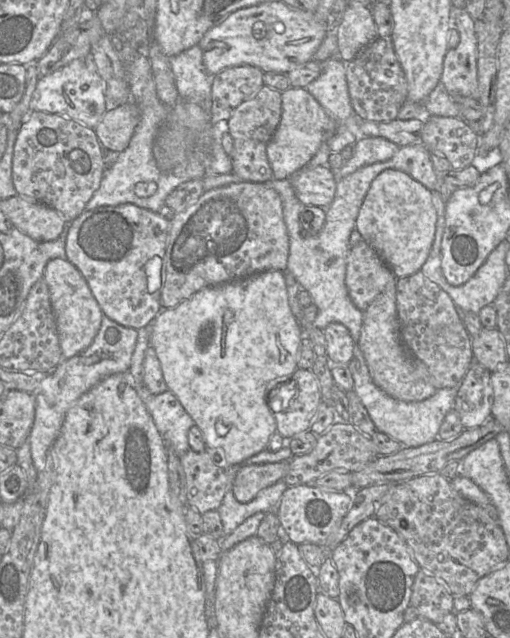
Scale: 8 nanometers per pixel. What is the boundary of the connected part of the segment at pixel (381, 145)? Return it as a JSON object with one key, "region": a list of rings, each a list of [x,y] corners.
{"region":[[[359,137],[353,145],[353,155],[340,169],[334,169],[334,176],[339,181],[363,166],[388,160],[398,149],[397,144],[383,137]]]}

